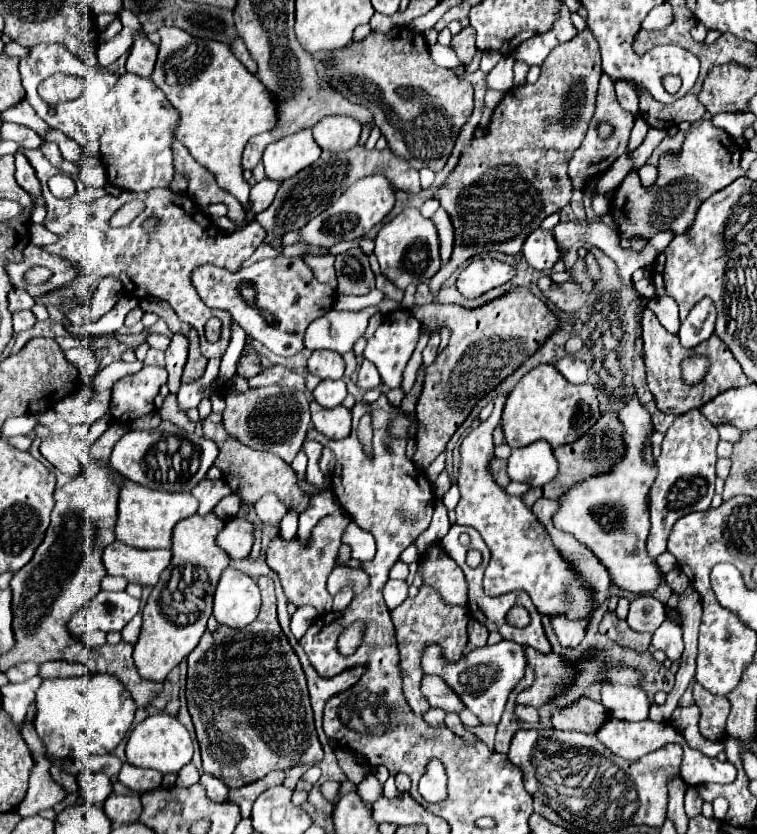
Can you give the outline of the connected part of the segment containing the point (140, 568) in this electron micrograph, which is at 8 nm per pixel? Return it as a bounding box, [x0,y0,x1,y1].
[103,543,171,587]

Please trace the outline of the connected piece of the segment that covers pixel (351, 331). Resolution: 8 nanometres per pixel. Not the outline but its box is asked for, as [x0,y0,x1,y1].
[305,299,403,355]

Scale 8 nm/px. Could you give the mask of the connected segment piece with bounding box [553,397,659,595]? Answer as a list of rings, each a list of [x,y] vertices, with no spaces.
[[[633,397],[619,411],[619,419],[625,425],[625,459],[617,463],[617,467],[613,467],[607,475],[585,479],[577,483],[577,487],[571,487],[559,501],[561,507],[553,517],[553,525],[589,545],[601,563],[605,563],[613,583],[635,595],[641,595],[651,593],[659,585],[655,561],[651,561],[645,551],[645,541],[651,527],[647,497],[653,479],[657,477],[657,467],[649,465],[641,457],[643,445],[651,435],[651,415],[645,411],[639,399]]]

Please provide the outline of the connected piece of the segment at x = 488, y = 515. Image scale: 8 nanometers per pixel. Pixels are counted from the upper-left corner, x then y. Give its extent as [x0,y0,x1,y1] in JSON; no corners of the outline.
[455,397,591,619]

